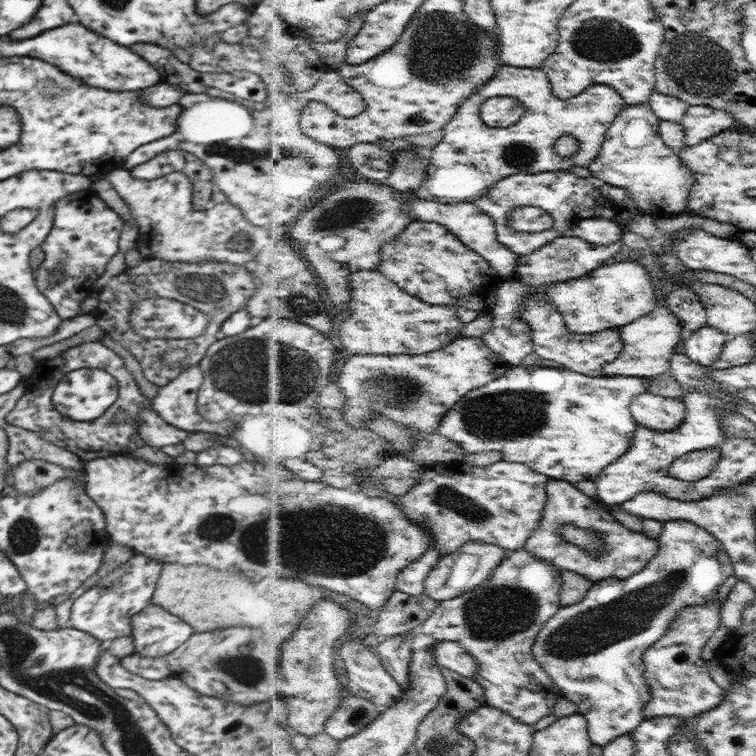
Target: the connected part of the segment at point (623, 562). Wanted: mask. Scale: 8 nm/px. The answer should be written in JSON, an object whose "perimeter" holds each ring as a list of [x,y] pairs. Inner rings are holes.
{"perimeter":[[[552,479],[549,482],[548,507],[543,526],[531,537],[525,547],[540,559],[552,562],[562,570],[576,571],[596,583],[612,577],[632,578],[636,573],[644,571],[658,556],[661,542],[644,532],[634,532],[626,528],[602,503],[598,502],[596,497],[588,496],[586,492],[576,488],[573,482]],[[566,525],[576,525],[600,533],[605,542],[602,556],[592,556],[584,547],[571,543],[564,536]]]}

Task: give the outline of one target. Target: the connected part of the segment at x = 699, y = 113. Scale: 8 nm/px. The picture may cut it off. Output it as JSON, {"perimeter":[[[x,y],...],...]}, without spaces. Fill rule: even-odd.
{"perimeter":[[[691,105],[683,125],[687,132],[686,144],[688,147],[696,147],[708,142],[712,136],[723,130],[736,127],[737,122],[734,115],[726,110],[706,105]]]}

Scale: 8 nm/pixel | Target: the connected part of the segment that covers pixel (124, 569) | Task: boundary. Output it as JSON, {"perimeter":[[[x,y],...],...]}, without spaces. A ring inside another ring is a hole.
{"perimeter":[[[131,553],[128,560],[118,564],[116,570],[106,574],[73,602],[67,625],[106,643],[115,638],[131,636],[131,618],[146,605],[152,604],[152,595],[163,566],[164,564],[155,559]]]}

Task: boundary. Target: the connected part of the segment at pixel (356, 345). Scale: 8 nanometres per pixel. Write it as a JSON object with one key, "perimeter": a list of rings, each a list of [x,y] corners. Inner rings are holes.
{"perimeter":[[[362,269],[352,276],[354,298],[352,298],[351,317],[343,322],[340,330],[342,344],[354,354],[412,354],[423,355],[451,345],[460,338],[465,322],[459,317],[456,306],[438,306],[426,303],[423,299],[409,294],[399,283],[378,269]]]}

